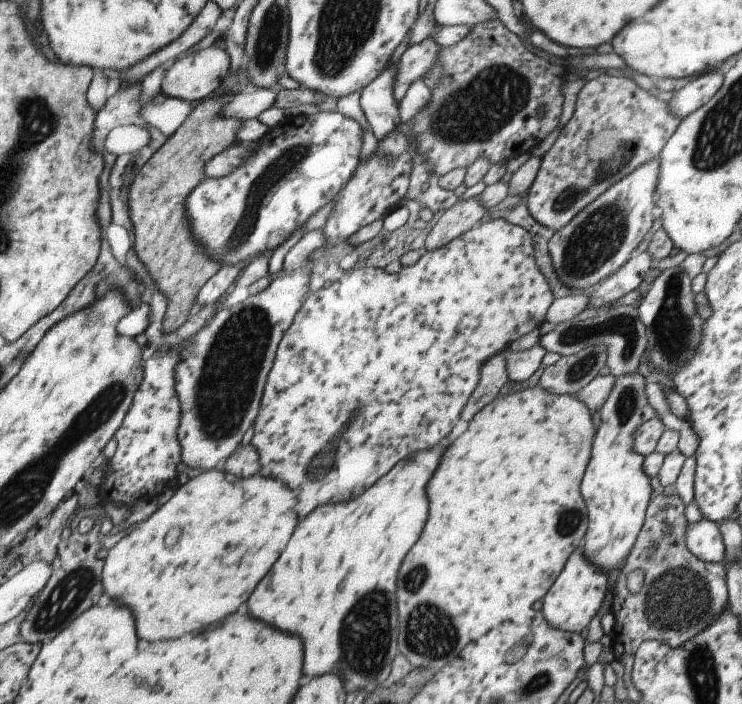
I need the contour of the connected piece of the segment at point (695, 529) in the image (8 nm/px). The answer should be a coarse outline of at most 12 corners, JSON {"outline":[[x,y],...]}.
{"outline":[[714,521],[686,526],[686,544],[702,562],[723,563],[725,544]]}

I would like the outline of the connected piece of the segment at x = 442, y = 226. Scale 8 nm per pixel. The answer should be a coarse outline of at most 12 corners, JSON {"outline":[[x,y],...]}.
{"outline":[[480,195],[454,203],[427,235],[436,250],[468,232],[487,209]]}

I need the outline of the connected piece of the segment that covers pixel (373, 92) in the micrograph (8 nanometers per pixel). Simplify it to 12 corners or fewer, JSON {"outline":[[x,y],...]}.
{"outline":[[397,63],[361,90],[359,103],[376,140],[401,123],[394,98]]}

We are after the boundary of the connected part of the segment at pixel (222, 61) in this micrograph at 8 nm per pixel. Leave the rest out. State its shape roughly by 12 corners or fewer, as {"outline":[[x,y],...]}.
{"outline":[[213,44],[178,57],[161,92],[188,102],[211,97],[229,72]]}

